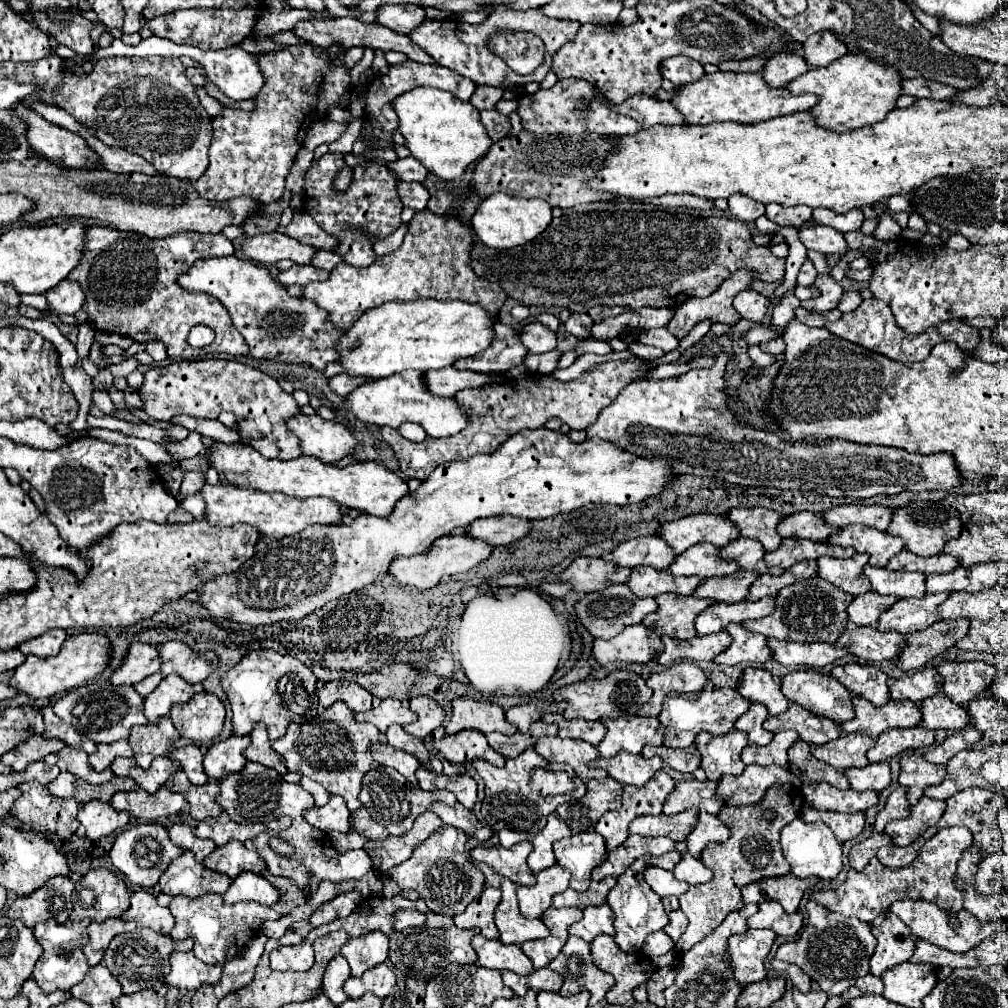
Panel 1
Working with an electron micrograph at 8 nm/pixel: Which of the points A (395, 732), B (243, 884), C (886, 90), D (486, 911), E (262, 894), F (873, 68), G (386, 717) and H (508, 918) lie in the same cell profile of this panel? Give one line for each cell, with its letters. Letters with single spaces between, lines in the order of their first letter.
A
B E
C F
D
G
H

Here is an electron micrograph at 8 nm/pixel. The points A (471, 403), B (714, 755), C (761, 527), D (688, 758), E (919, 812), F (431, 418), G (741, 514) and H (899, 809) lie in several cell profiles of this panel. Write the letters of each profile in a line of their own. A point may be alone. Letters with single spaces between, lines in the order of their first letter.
A
B
C G
D
E
F
H

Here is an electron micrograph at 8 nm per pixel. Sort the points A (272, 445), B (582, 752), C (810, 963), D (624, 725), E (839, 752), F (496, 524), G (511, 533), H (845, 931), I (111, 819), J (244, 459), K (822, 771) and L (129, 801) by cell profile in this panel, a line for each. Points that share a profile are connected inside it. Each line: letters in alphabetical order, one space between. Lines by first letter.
A
B
C H
D
E
F G
I
J
K
L

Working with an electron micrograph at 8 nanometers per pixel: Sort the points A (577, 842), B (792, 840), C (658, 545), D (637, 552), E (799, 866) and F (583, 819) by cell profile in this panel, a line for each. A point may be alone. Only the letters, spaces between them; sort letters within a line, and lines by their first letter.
A
B E
C D
F

